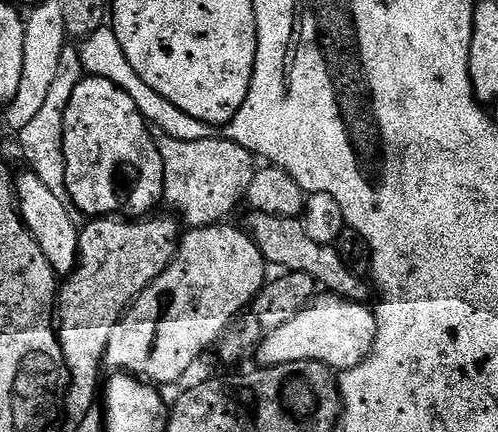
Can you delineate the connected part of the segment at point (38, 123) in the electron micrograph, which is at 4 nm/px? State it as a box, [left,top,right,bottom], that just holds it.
[18,44,86,198]

